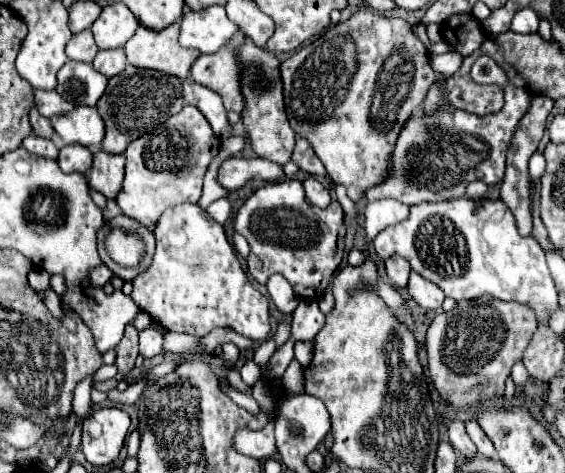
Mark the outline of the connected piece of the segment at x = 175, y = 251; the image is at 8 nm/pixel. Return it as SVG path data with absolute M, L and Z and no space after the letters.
M179 204L165 210L163 216L157 220L153 234L157 240L153 262L145 272L139 272L135 276L131 292L131 298L137 302L141 310L151 314L151 318L161 322L169 332L181 332L203 338L217 326L229 326L237 334L253 340L269 338L271 326L267 298L249 282L241 266L241 260L225 234L225 228L217 224L201 206Z

